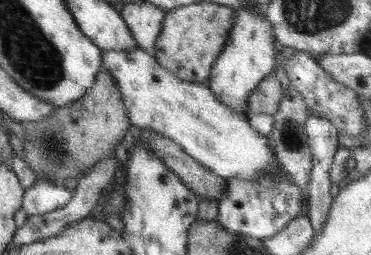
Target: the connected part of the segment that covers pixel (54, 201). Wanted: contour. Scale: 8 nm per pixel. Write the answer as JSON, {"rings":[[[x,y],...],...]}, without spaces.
{"rings":[[[39,180],[23,191],[21,209],[29,216],[42,215],[63,208],[72,198],[71,185]]]}

